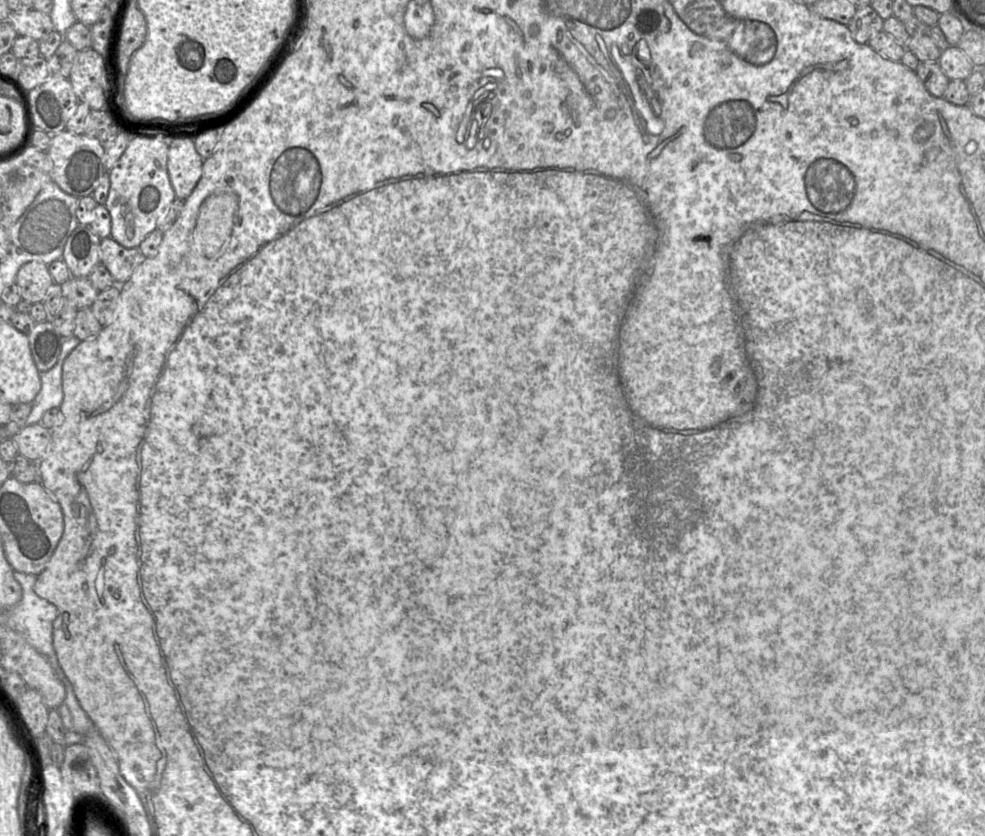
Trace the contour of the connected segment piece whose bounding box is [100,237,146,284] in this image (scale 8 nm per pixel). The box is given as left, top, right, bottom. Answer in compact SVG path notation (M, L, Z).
M111 237L101 239L100 263L108 269L116 284L126 282L145 258L138 248L123 247Z

